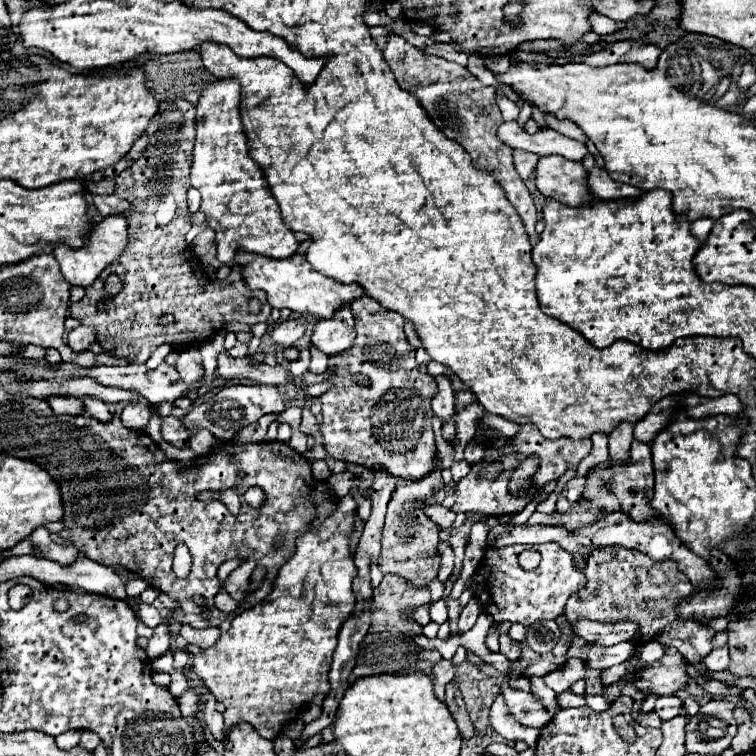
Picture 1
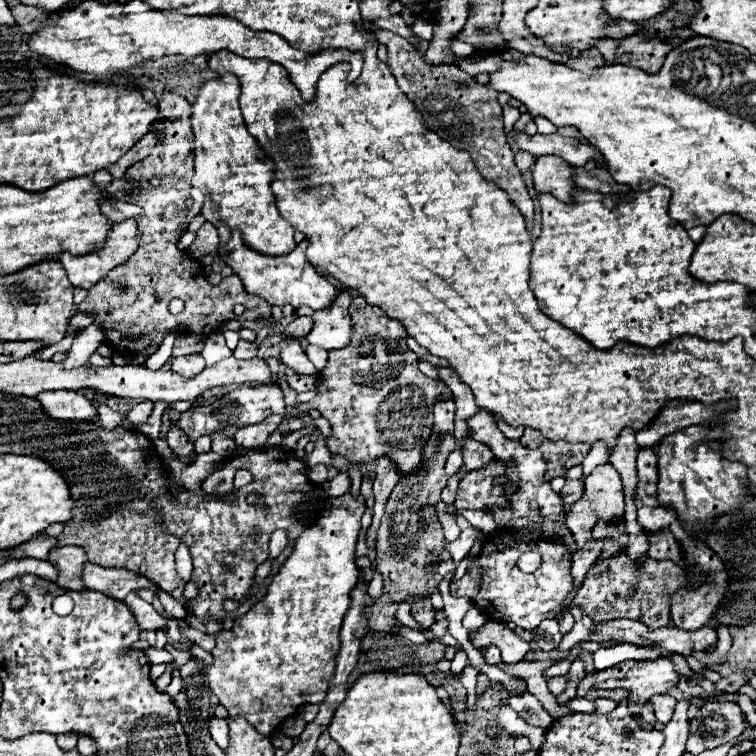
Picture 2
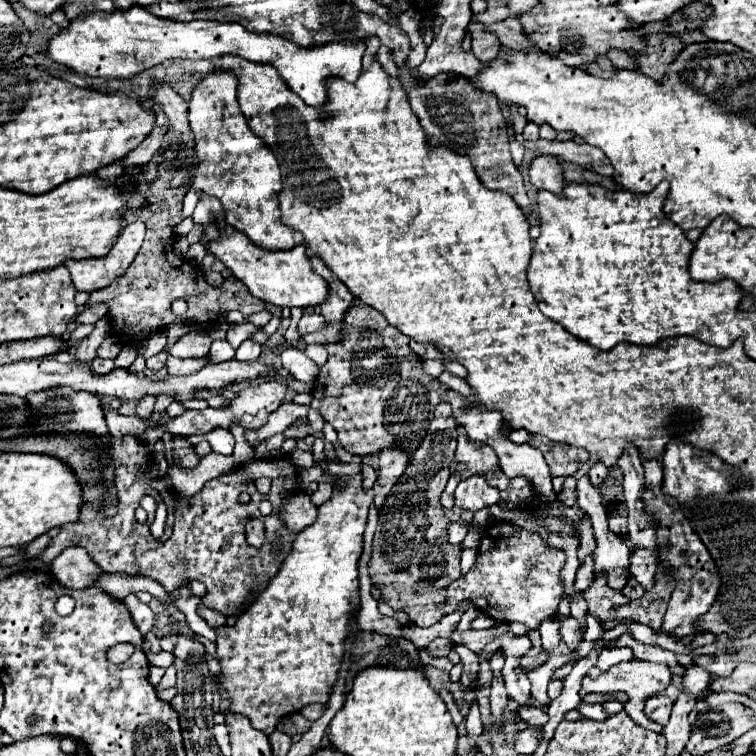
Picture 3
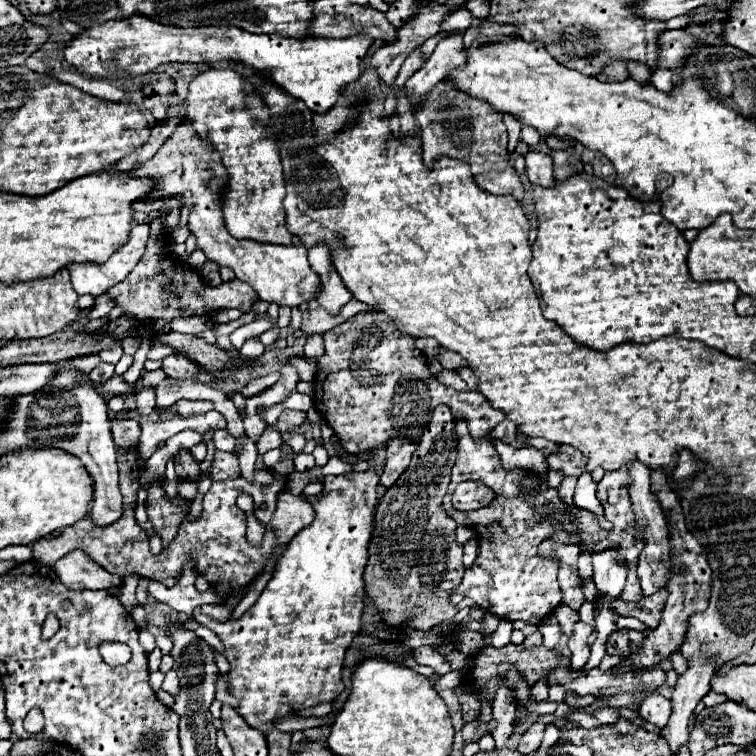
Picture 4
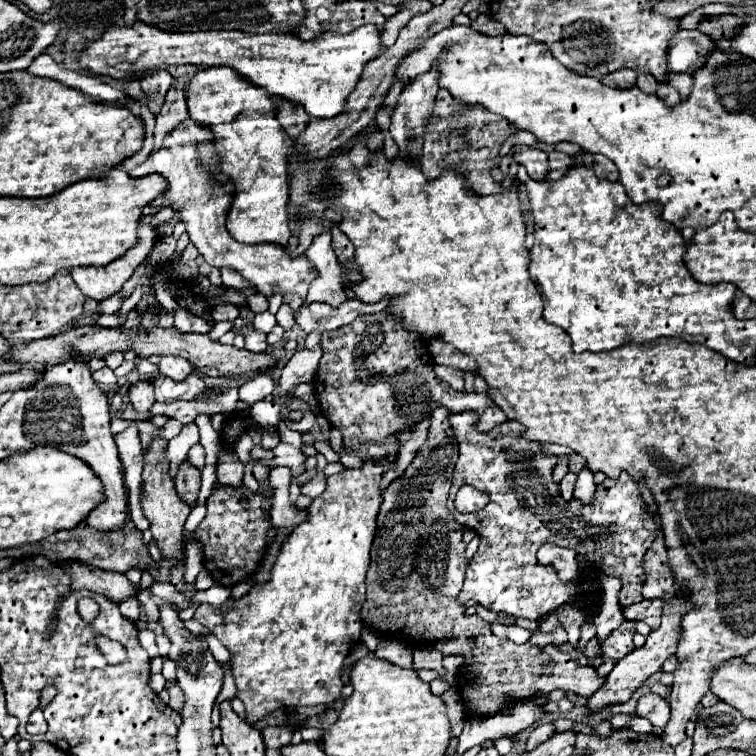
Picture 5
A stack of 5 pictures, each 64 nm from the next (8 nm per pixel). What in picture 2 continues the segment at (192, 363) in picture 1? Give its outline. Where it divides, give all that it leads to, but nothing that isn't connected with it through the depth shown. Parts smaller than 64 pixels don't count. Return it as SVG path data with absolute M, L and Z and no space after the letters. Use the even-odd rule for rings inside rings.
M190 354L190 356L180 356L172 358L172 370L180 376L196 376L198 372L204 370L204 358L200 354Z

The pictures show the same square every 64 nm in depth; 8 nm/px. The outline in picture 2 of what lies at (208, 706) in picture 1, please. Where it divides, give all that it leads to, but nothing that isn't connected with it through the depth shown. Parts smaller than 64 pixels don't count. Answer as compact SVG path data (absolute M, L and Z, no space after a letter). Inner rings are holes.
M210 718L210 734L212 734L214 742L226 752L226 748L228 748L228 724L226 724L226 720Z

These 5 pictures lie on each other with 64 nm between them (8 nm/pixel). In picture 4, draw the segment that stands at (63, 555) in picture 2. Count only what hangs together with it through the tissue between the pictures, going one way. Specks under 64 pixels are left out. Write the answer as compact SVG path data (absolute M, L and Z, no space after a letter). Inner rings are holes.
M70 552L54 564L56 574L70 590L112 590L124 582L120 576L106 572L84 552Z

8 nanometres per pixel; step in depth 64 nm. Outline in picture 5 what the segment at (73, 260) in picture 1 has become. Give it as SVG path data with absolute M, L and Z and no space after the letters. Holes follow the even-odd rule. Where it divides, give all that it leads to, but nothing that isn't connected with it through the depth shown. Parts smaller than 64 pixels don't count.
M142 224L138 232L140 240L136 248L128 250L126 256L120 260L114 260L112 264L104 268L74 268L70 274L78 288L92 300L106 300L112 294L118 294L124 286L124 282L134 274L134 270L144 264L144 260L150 256L154 244L158 242L158 232L152 224Z

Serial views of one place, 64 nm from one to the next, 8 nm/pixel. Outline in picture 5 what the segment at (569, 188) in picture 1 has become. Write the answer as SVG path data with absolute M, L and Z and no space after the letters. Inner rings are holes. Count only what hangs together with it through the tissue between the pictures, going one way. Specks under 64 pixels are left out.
M514 146L514 160L526 168L532 180L543 181L546 178L546 152L534 146Z

